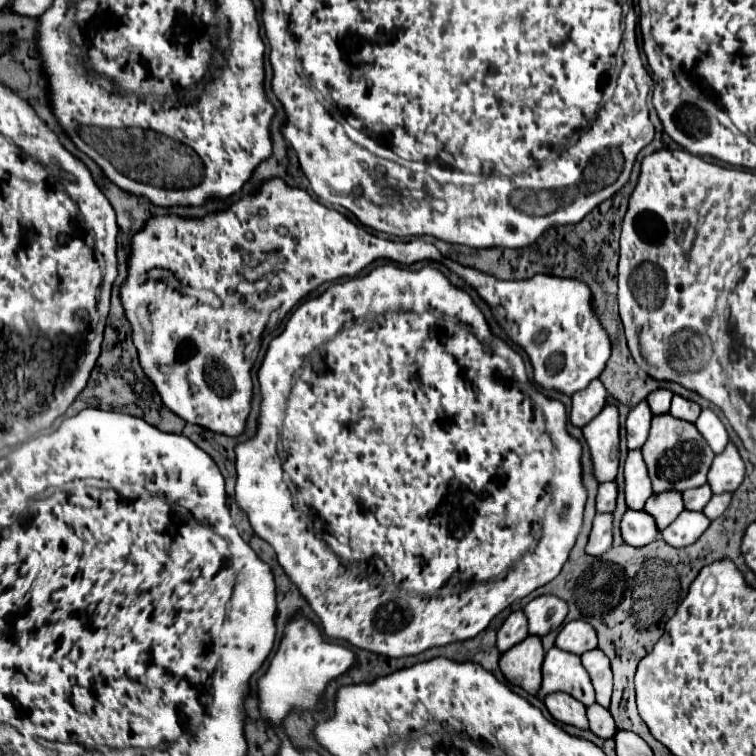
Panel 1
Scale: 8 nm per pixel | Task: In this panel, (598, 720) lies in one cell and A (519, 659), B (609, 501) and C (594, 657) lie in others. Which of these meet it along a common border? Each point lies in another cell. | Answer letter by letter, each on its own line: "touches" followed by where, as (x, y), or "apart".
A: apart
B: apart
C: touches (601, 705)

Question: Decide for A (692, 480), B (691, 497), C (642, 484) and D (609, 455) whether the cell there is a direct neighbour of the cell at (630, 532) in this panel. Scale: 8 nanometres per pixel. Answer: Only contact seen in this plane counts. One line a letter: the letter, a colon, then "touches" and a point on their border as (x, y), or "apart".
A: apart
B: apart
C: touches (635, 509)
D: apart

